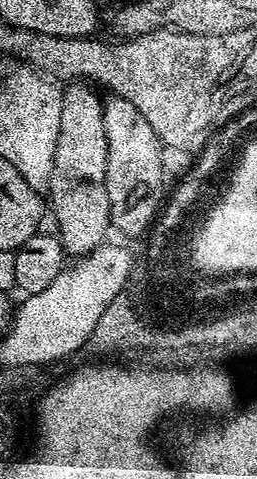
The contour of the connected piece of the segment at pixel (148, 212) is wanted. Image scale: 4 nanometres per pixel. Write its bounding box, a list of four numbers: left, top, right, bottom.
[103,95,164,237]

